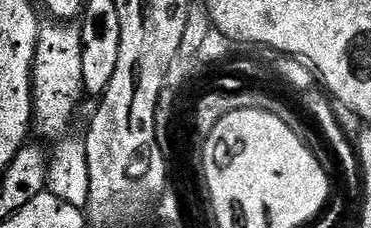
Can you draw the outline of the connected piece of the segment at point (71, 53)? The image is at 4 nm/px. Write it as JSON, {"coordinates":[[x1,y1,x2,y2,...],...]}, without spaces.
{"coordinates":[[49,21,37,32,37,52,33,58,33,121,32,126,45,139,61,139,51,147,51,158,47,163,48,194,59,197,66,208,79,207,85,209,88,205,88,191,91,181,88,180,88,161,85,144,79,138,65,139,73,127,73,118,77,115,77,106,85,95,83,85,83,45,81,44,81,28,77,25,58,25]]}

